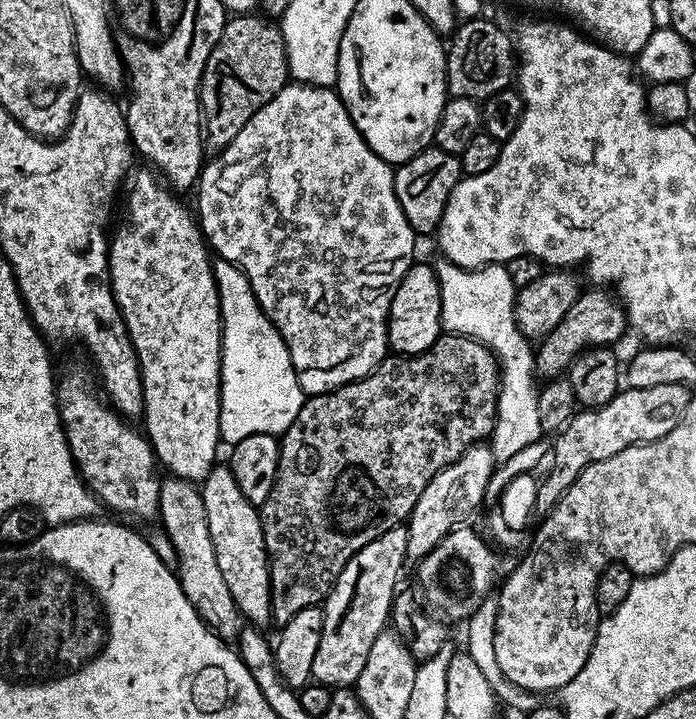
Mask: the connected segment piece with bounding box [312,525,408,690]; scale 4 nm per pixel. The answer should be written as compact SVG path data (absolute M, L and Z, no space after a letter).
M400 525L362 546L362 550L346 562L322 605L324 621L312 671L315 683L333 690L355 685L358 674L362 674L362 666L366 666L366 657L370 655L370 646L374 646L374 638L385 631L387 624L384 623L392 612L396 584L407 560L408 530L405 525Z

